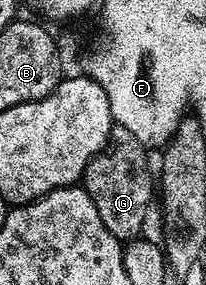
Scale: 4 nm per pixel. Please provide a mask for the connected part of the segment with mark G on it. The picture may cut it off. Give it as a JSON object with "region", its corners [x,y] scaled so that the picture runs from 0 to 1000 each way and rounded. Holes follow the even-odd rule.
{"region":[[[563,446],[524,488],[524,505],[466,551],[437,558],[398,625],[398,656],[456,698],[515,811],[587,853],[675,835],[718,761],[718,716],[748,691],[748,607],[718,596],[718,551],[704,512],[631,474],[631,460]],[[704,537],[704,540],[699,540]]]}

